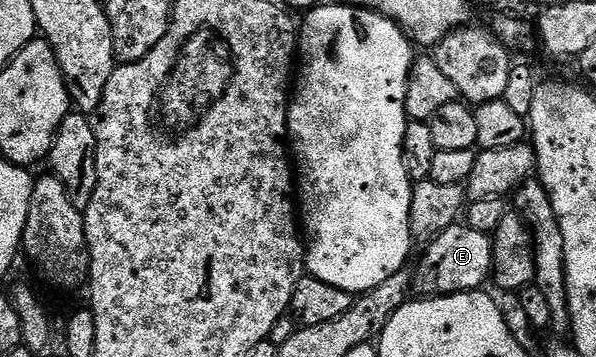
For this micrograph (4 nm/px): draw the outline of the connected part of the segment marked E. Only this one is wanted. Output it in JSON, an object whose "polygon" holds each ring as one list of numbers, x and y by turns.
{"polygon":[[465,225,449,227,438,238,425,244,426,252,418,263,418,272,412,275,412,287,419,296,433,297,435,295,454,295,457,291,477,291,483,286,482,282,489,280,494,266,494,240,484,233,476,233,476,229]]}

